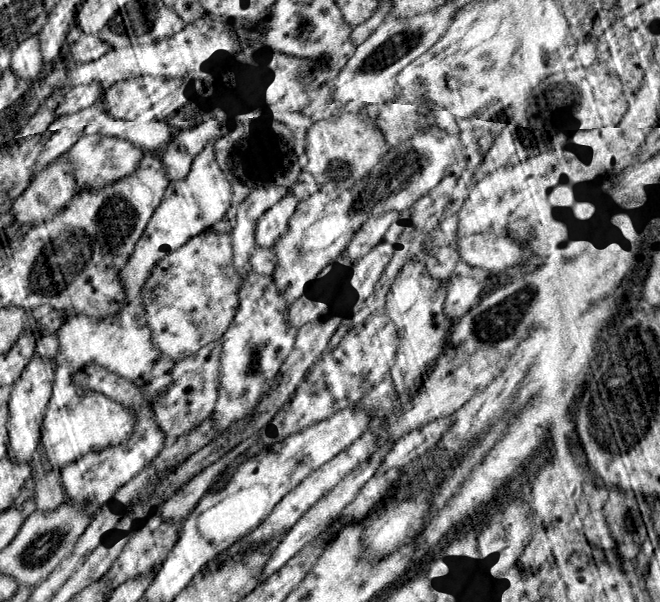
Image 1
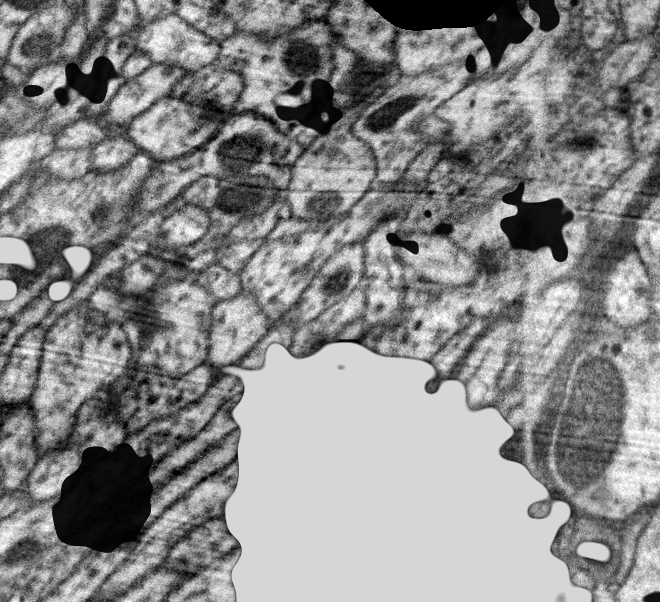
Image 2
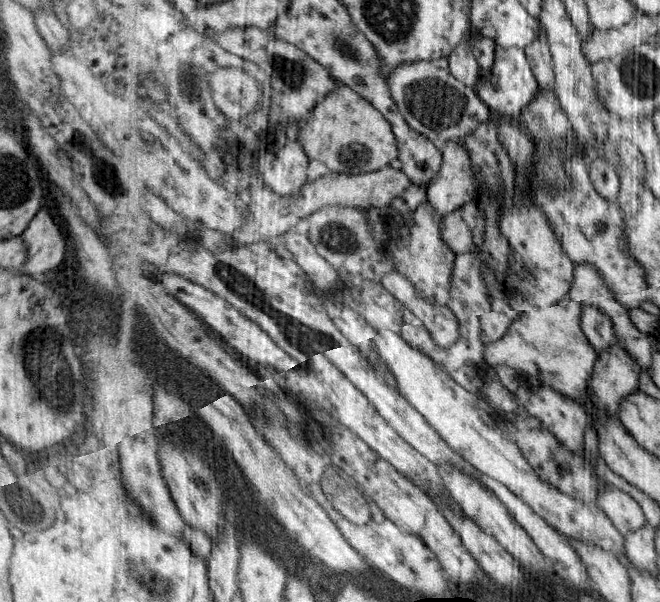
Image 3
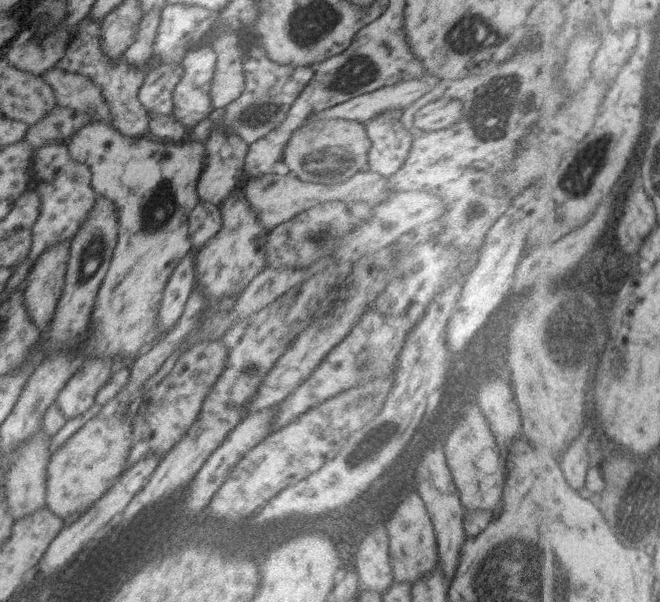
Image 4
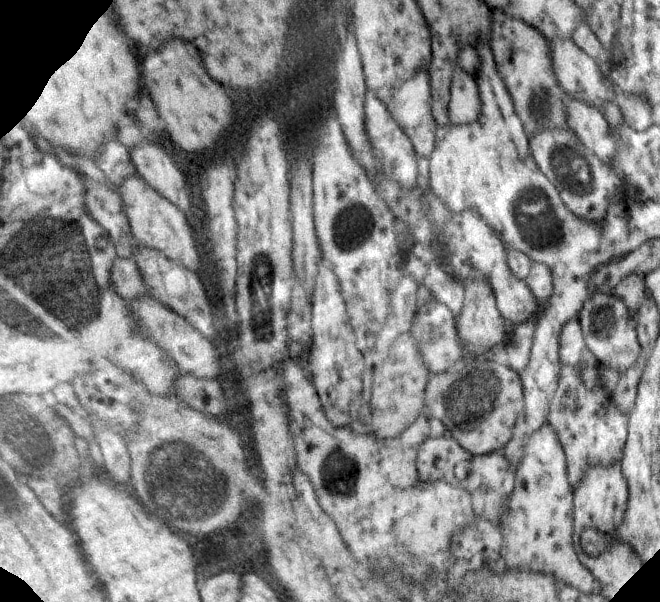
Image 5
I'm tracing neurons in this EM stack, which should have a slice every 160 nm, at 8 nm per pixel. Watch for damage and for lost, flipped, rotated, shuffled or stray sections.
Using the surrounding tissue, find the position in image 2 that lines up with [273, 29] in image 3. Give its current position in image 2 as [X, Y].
[410, 81]

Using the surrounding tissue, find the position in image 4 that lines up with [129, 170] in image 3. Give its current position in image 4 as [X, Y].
[554, 166]

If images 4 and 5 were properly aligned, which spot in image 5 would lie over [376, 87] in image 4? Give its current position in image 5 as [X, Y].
[520, 495]

